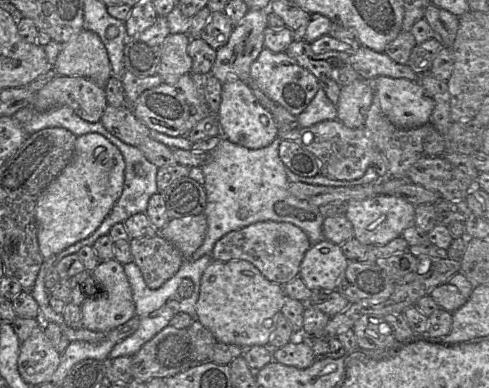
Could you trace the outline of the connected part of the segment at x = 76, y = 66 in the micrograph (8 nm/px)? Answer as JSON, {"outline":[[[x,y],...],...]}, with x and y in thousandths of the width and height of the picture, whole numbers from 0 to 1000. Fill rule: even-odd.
{"outline":[[[174,75],[131,113],[106,173],[117,193],[174,198],[213,229],[227,201],[227,165],[211,108],[196,85]]]}

